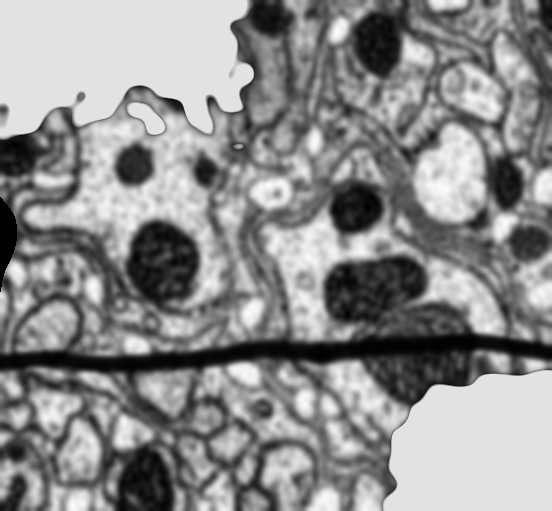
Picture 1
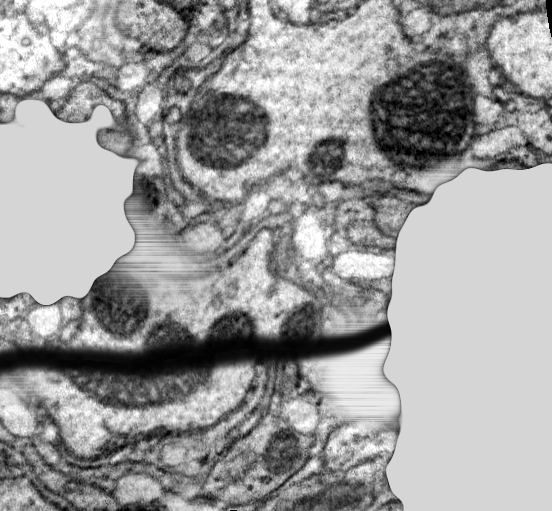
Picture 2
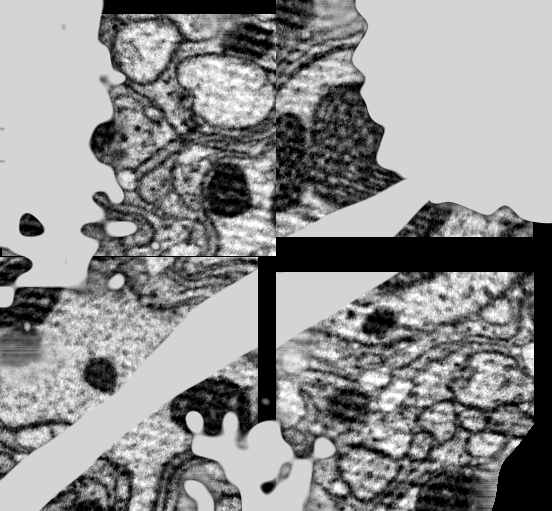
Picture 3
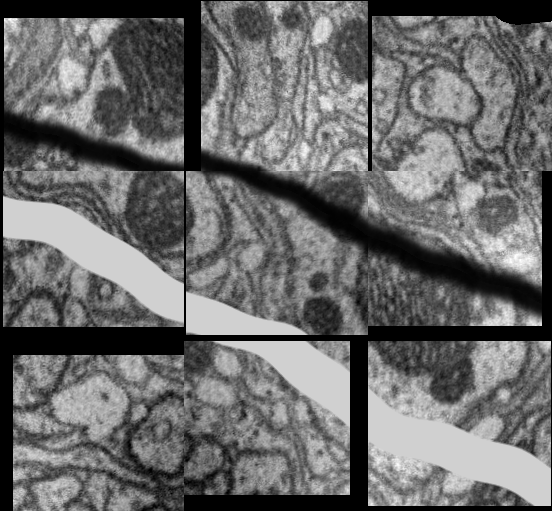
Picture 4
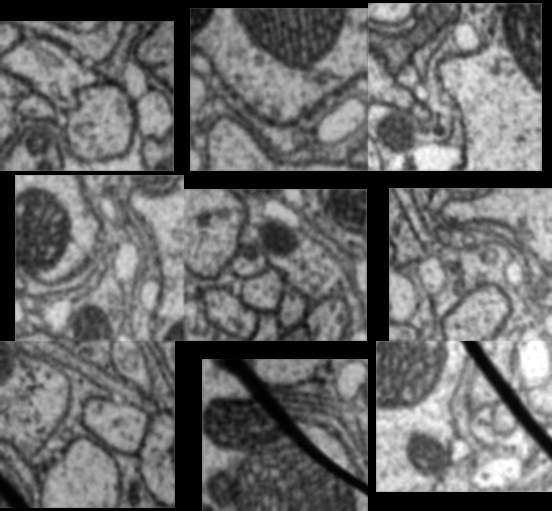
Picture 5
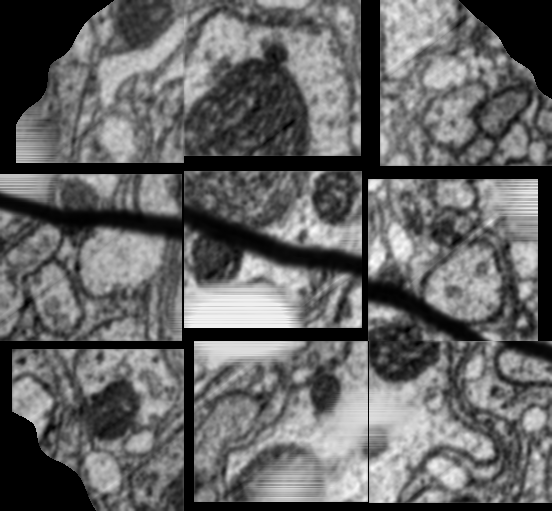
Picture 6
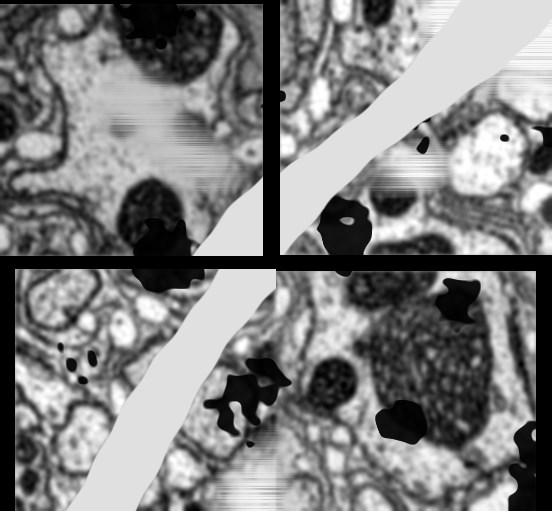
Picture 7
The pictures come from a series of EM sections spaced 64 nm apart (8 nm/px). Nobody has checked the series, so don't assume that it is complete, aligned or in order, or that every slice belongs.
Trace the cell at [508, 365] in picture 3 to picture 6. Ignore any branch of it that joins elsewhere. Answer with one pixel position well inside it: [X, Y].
[452, 120]

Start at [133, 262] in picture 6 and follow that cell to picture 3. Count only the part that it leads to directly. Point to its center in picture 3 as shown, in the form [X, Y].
[231, 91]

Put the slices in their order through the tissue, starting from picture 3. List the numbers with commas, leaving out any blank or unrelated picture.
3, 4, 1, 6, 7, 5, 2

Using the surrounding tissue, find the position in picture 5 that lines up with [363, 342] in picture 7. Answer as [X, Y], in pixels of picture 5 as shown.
[220, 484]

